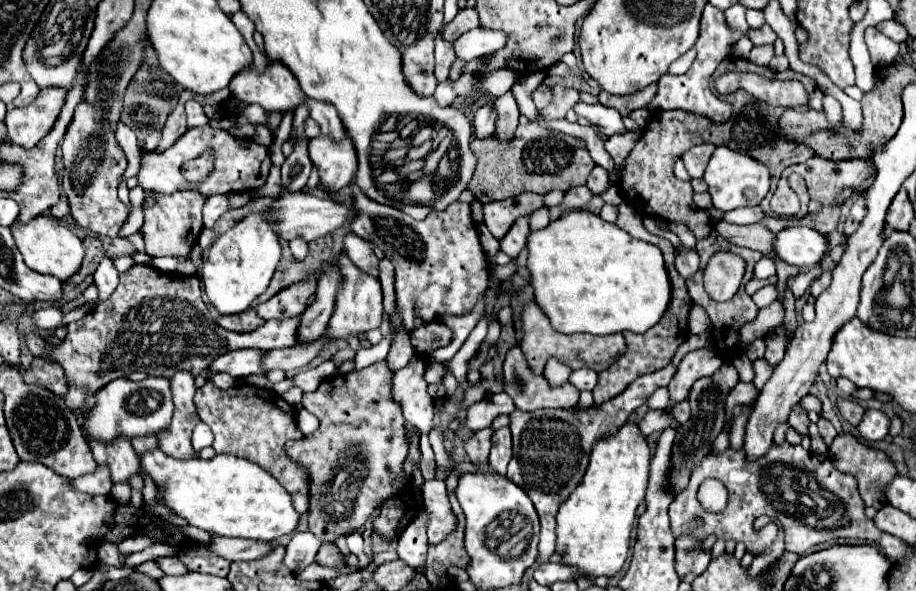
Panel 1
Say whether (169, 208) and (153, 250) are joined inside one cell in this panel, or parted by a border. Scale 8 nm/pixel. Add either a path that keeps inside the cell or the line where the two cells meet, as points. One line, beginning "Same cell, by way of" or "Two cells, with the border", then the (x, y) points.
Same cell, by way of (171, 231)

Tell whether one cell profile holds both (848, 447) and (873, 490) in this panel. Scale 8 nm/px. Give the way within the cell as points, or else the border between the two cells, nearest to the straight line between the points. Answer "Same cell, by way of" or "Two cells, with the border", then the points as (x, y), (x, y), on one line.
Same cell, by way of (859, 469)

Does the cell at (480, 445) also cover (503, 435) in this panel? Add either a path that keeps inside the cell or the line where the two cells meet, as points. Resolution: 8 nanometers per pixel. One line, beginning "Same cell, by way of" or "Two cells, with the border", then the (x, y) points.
Two cells, with the border (493, 472), (493, 470), (491, 470), (491, 467), (489, 466), (489, 454), (491, 451), (491, 440), (494, 436), (495, 430)

